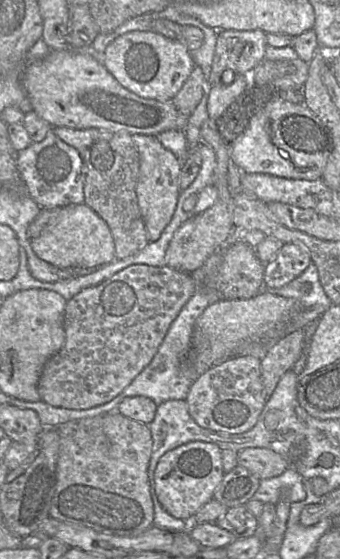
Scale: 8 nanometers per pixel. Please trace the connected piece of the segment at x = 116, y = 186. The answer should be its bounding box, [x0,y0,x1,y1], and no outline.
[52,128,150,259]

